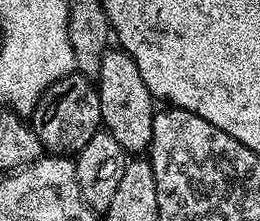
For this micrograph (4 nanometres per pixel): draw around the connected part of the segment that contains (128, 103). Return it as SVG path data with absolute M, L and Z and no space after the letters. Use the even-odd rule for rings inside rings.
M123 50L105 52L100 67L98 87L100 90L100 119L103 127L118 142L118 146L124 148L125 153L143 153L152 140L154 97L146 86L146 82L142 82L134 58Z

